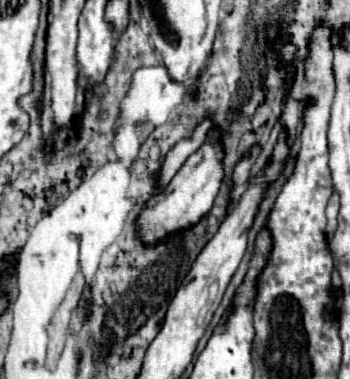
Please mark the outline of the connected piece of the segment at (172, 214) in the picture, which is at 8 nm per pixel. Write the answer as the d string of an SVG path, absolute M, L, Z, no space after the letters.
M211 129L207 135L207 141L185 161L185 165L177 171L177 175L171 179L167 189L159 195L153 195L147 203L147 209L137 219L139 223L139 237L145 245L153 245L159 239L165 239L169 233L175 233L179 229L193 227L201 221L203 215L207 215L213 207L213 201L219 193L219 185L223 179L223 167L221 167L223 151L221 151L221 133L217 129Z

